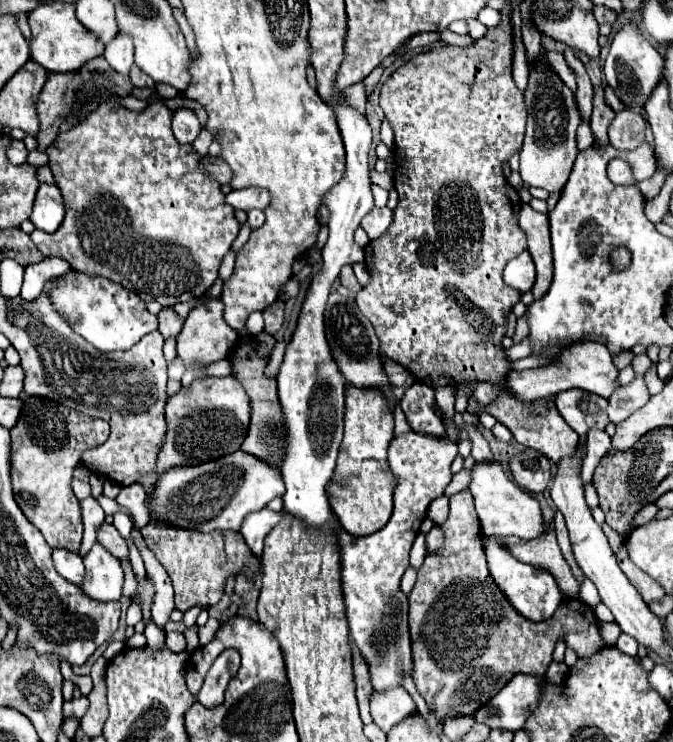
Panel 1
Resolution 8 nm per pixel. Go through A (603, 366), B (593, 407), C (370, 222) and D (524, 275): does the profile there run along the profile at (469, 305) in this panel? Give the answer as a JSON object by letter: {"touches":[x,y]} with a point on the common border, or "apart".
{"A":{"touches":[511,392]},"B":{"touches":[565,420]},"C":{"touches":[387,227]},"D":{"touches":[503,270]}}

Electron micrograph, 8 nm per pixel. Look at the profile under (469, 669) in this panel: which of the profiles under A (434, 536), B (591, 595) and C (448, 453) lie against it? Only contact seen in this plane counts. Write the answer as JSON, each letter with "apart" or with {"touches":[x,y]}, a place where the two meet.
{"A":{"touches":[442,542]},"B":{"touches":[584,602]},"C":{"touches":[409,634]}}

